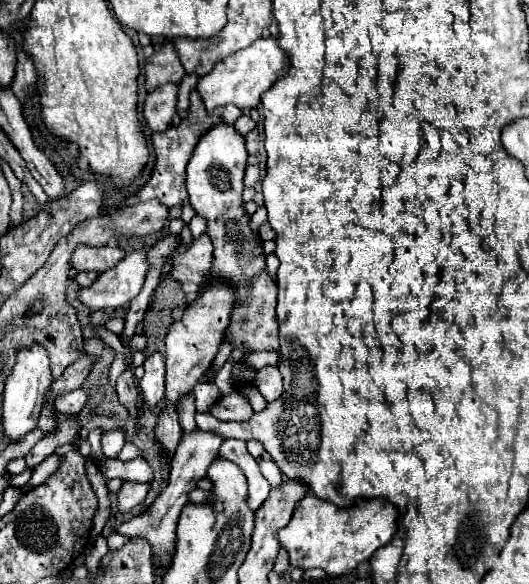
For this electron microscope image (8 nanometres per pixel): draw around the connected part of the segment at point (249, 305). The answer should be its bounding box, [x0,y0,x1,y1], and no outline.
[186,125,280,355]

